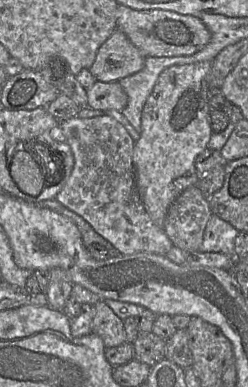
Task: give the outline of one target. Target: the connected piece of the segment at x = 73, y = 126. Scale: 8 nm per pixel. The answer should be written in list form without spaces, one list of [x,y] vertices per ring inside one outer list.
[[[113,117],[59,121],[74,156],[74,167],[56,200],[82,217],[122,255],[147,252],[166,256],[173,247],[164,229],[153,223],[139,196],[133,165],[135,141]]]

